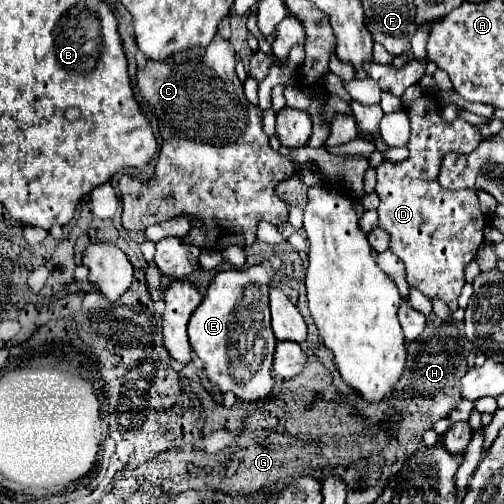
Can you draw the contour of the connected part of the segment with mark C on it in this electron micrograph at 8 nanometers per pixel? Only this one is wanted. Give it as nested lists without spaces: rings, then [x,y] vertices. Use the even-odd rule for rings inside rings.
[[[217,34],[209,46],[189,48],[187,52],[169,56],[161,62],[149,60],[137,72],[137,88],[159,120],[159,134],[163,142],[149,180],[119,180],[125,230],[145,230],[151,224],[165,222],[187,212],[201,220],[201,224],[195,224],[193,232],[183,240],[203,250],[221,252],[229,244],[251,246],[257,240],[255,230],[259,220],[267,220],[271,224],[287,222],[289,208],[277,198],[275,186],[293,174],[293,164],[279,152],[271,150],[269,138],[261,128],[263,112],[259,106],[247,102],[243,84],[235,74],[235,64],[237,56],[233,46]]]

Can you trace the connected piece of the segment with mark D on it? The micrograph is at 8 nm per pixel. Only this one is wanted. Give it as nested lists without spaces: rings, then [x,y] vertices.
[[[431,94],[413,100],[407,114],[411,120],[409,158],[403,162],[383,160],[377,166],[375,192],[381,198],[377,208],[379,228],[389,234],[389,248],[405,264],[409,286],[423,292],[431,302],[441,300],[447,304],[457,300],[465,286],[463,272],[483,242],[487,218],[479,210],[475,190],[445,190],[439,186],[437,174],[447,152],[471,152],[483,138],[475,126],[461,118],[445,124],[439,104]]]

